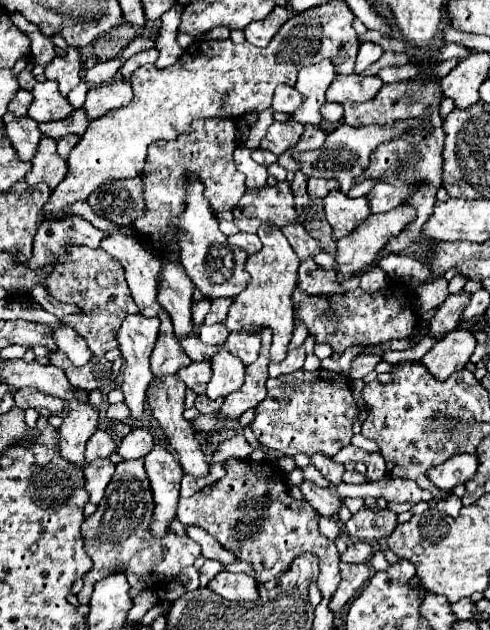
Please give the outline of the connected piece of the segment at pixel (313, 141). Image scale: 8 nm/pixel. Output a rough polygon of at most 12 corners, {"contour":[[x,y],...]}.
{"contour":[[308,126],[292,150],[316,150],[324,144],[328,130]]}

